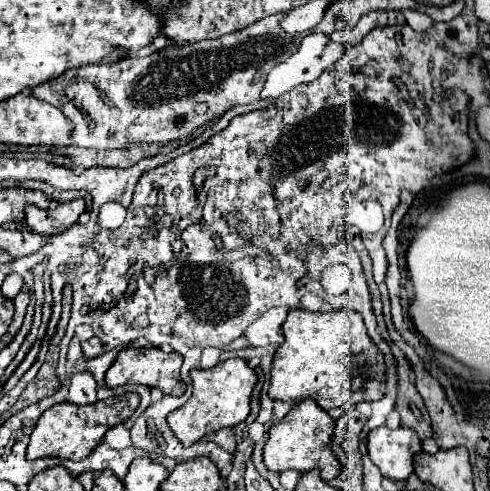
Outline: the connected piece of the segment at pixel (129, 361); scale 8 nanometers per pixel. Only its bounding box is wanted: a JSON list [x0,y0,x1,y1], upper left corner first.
[105,348,185,396]

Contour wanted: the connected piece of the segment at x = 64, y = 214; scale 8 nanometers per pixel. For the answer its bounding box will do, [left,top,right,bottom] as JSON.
[25,198,85,236]

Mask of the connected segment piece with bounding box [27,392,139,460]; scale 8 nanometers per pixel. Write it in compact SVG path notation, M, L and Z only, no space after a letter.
M133 392L95 402L91 406L77 406L71 402L55 404L41 414L37 426L33 428L31 442L27 446L27 460L37 460L43 456L83 460L103 440L105 432L115 424L125 422L137 410L137 406L139 406L139 394L133 394Z

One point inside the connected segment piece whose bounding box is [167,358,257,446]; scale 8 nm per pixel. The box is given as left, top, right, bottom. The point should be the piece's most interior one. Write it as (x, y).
(220, 398)

